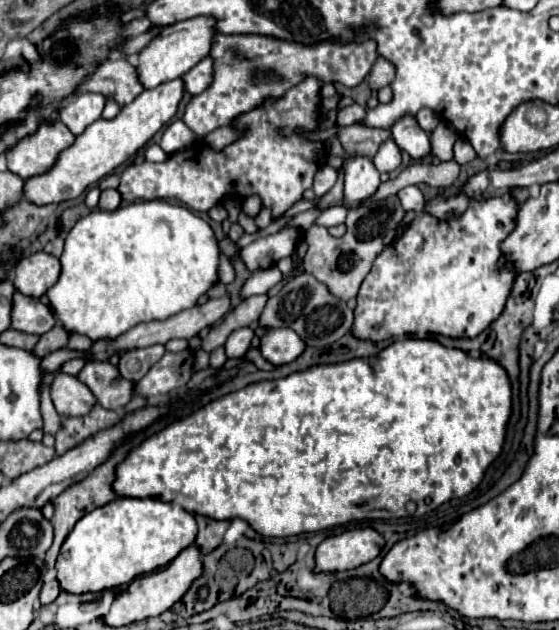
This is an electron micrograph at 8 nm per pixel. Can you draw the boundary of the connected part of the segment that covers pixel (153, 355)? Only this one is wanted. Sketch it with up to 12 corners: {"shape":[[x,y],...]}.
{"shape":[[153,345],[121,355],[119,371],[139,381],[165,353]]}

